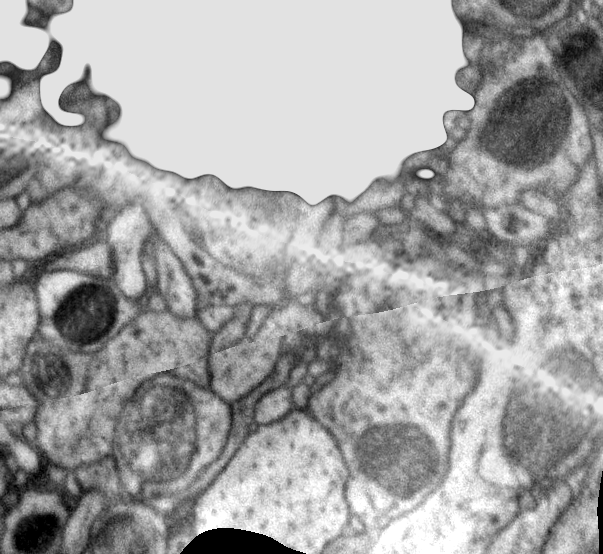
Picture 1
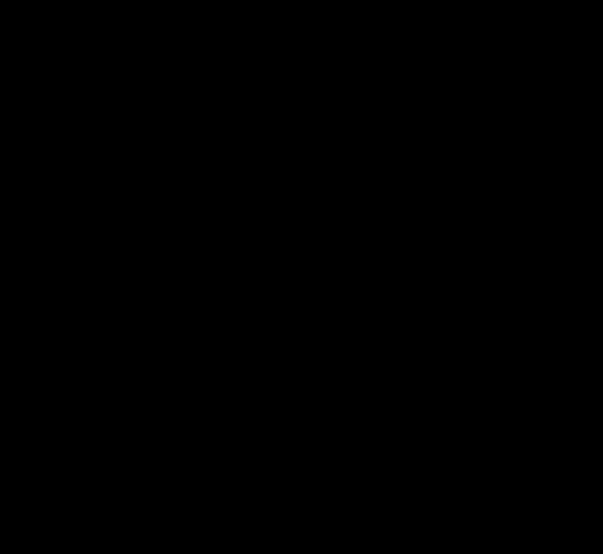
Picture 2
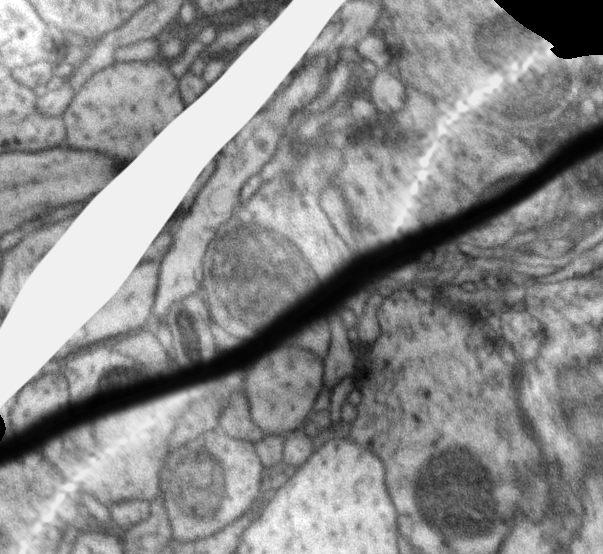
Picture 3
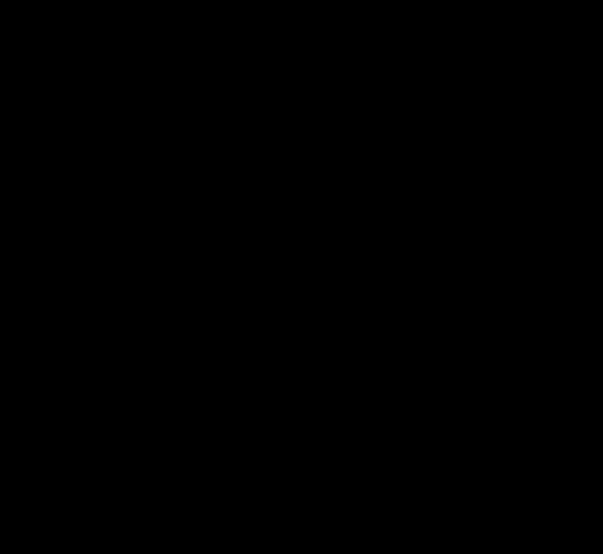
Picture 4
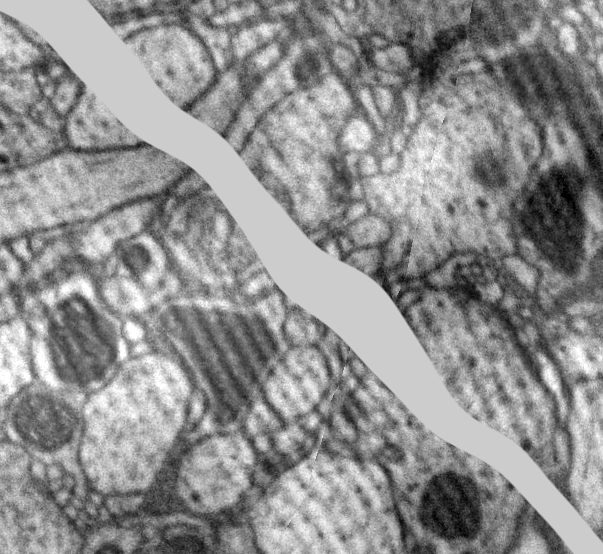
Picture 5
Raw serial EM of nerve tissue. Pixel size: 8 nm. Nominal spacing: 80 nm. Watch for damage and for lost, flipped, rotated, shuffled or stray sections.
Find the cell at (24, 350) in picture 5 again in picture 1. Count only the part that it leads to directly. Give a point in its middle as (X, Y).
(6, 322)

